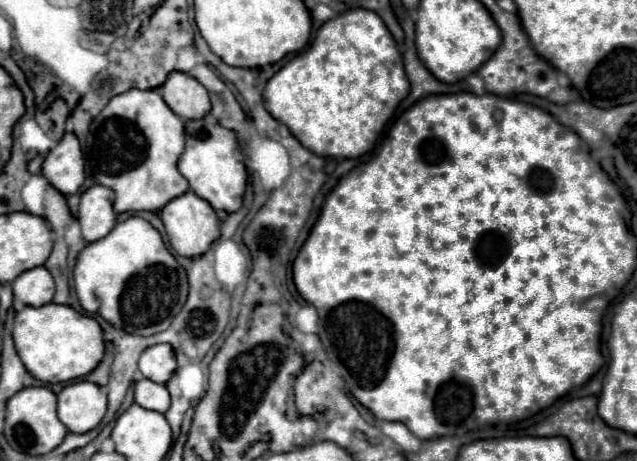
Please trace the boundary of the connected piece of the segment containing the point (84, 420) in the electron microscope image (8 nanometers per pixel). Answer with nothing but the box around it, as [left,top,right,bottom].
[57,381,107,433]

